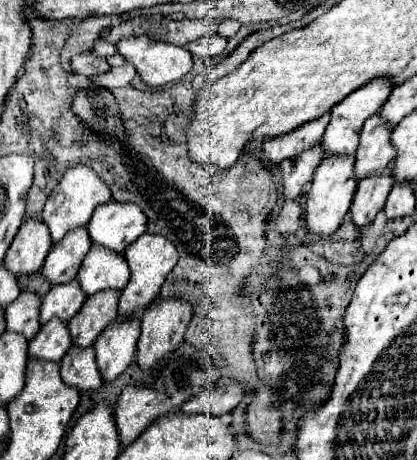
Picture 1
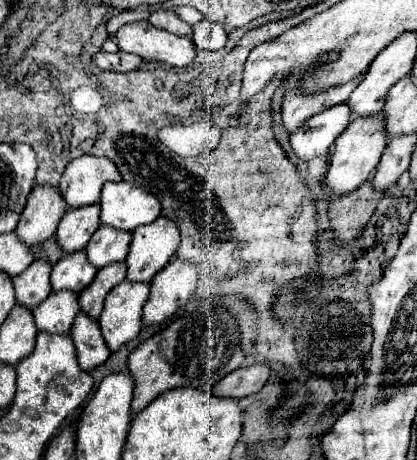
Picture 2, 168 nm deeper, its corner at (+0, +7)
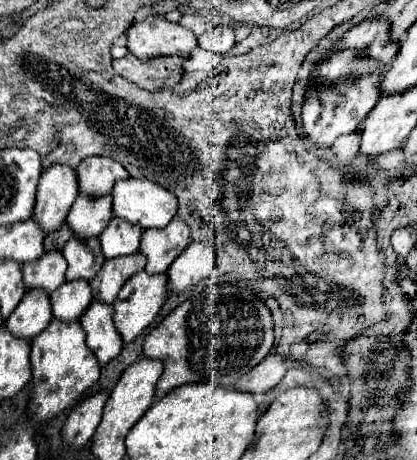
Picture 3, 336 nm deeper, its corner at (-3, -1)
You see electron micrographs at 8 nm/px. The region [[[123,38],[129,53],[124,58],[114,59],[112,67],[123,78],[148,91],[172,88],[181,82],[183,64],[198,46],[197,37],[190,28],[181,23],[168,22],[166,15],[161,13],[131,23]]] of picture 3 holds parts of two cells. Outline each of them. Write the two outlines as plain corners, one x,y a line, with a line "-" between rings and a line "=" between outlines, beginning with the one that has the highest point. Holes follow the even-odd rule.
161,13
131,23
125,38
129,53
140,59
155,56
183,55
190,57
197,48
197,37
181,23
168,22
=
128,53
124,58
114,59
112,67
120,76
133,84
148,90
162,90
175,87
183,79
183,64
188,57
155,56
140,59

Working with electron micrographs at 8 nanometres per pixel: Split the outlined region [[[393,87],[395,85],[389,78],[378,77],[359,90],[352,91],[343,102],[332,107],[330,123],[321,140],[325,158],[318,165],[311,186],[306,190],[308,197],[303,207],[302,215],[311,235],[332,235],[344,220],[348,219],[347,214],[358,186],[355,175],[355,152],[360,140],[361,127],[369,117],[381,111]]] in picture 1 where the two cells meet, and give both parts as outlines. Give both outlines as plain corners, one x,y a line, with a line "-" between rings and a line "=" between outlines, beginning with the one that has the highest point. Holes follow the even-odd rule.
378,77
360,87
359,90
352,91
351,95
347,95
347,98
343,99
343,102
332,107
330,123
328,123
321,140
325,157
329,155
355,155
360,140
361,127
369,117
381,111
381,107
392,93
393,87
395,85
389,78
=
329,155
318,165
311,186
306,190
308,197
302,214
311,235
332,235
348,219
347,214
358,186
355,161
355,155

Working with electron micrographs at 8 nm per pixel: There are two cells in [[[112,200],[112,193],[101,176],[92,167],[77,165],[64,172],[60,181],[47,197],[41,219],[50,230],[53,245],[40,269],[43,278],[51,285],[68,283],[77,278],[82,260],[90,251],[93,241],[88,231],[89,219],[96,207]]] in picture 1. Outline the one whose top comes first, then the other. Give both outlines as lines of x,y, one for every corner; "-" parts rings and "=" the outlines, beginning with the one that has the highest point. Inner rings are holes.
77,165
64,172
60,181
47,197
41,219
50,230
53,243
58,243
70,230
76,227
88,226
89,219
96,207
112,200
112,193
101,176
92,167
=
87,226
68,231
61,241
53,243
40,269
43,278
51,285
68,283
77,278
82,260
92,244

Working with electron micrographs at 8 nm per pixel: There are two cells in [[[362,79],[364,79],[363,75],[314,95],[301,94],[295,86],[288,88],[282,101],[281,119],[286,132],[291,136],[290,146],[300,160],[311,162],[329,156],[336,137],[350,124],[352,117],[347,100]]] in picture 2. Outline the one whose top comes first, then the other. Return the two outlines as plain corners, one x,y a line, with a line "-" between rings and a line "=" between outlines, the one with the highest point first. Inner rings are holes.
363,75
314,95
304,95
297,90
297,87
289,87
284,94
281,110
282,124
288,135
297,132
297,129
305,124
305,120
312,116
325,112
333,106
347,103
348,97
362,79
364,79
=
345,103
305,120
305,124
290,135
294,154
306,162
329,156
336,137
344,132
351,119
350,108

